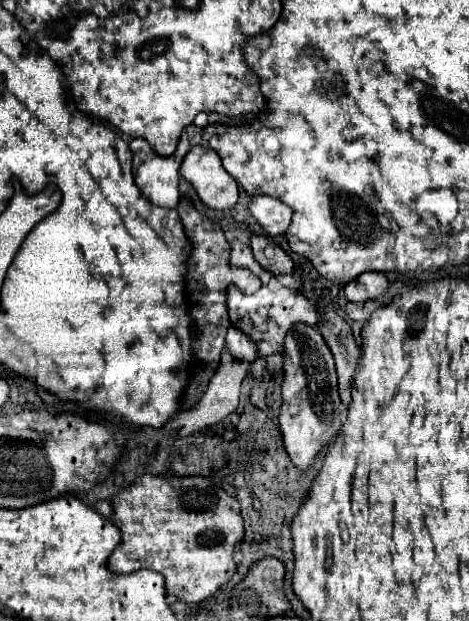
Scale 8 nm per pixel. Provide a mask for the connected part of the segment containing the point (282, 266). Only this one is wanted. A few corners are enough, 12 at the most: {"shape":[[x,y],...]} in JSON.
{"shape":[[250,234],[254,258],[274,274],[290,274],[292,258],[282,246]]}

